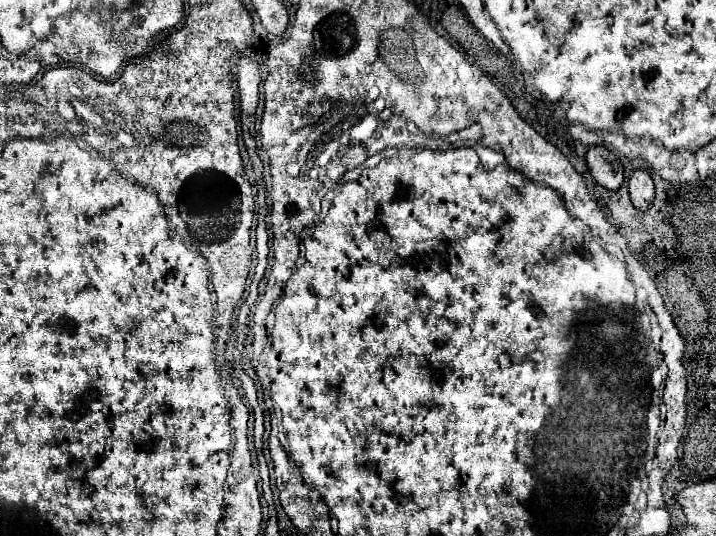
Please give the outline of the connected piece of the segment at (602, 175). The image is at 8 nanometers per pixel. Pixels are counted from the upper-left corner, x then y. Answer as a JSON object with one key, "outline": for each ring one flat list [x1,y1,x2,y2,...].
{"outline":[[590,146,588,154,586,154,586,162,588,162,590,174,594,176,594,180,600,186,614,190,614,192,622,186,622,180,624,180,622,178,622,164,604,146]]}

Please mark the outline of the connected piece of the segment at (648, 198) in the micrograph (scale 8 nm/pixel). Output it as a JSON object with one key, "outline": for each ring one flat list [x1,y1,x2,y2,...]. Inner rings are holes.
{"outline":[[642,168,634,170,628,180,628,190,630,190,632,204,640,210,648,210,648,206,654,200,654,184,648,170,642,170]]}

